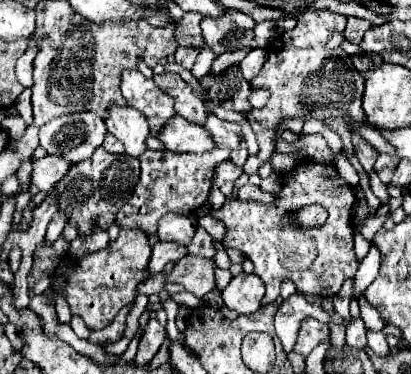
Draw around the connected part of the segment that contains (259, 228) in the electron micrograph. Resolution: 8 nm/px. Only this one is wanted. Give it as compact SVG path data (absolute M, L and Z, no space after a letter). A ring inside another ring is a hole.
M301 162L297 164L291 172L283 172L281 176L281 190L277 192L277 202L273 206L265 206L261 202L255 200L225 200L225 204L219 210L209 208L209 216L213 216L215 220L221 220L225 224L225 236L221 240L223 246L227 248L237 248L241 250L253 264L255 264L255 274L265 282L265 298L263 304L271 304L277 300L279 288L283 280L293 280L297 284L299 292L307 292L307 294L317 294L317 296L335 296L343 282L347 278L355 278L357 272L357 256L353 252L353 206L357 202L355 198L355 190L353 186L349 186L337 172L337 168L333 164L321 164L321 162ZM311 204L319 204L323 208L327 208L329 218L321 228L311 228L311 230L301 230L301 226L297 226L289 216L293 216L293 212L297 212L299 208L311 206Z

